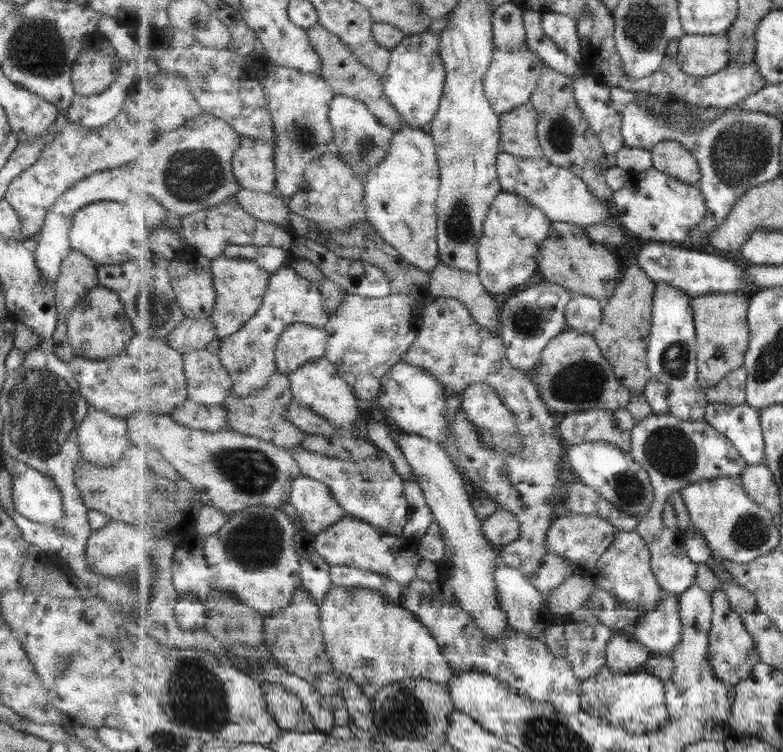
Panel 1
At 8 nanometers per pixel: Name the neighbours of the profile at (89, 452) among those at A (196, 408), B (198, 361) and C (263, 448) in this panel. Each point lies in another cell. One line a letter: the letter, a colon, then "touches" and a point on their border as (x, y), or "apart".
A: apart
B: apart
C: touches (125, 431)

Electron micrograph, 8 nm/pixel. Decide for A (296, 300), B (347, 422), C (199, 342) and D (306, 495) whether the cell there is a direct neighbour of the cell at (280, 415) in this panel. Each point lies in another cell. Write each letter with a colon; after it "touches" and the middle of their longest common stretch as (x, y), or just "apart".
A: touches (256, 389)
B: touches (290, 388)
C: apart
D: apart

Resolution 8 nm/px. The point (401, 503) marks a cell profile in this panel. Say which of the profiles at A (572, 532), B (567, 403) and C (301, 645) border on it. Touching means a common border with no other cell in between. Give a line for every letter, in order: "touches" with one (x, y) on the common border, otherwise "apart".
A: apart
B: apart
C: apart

